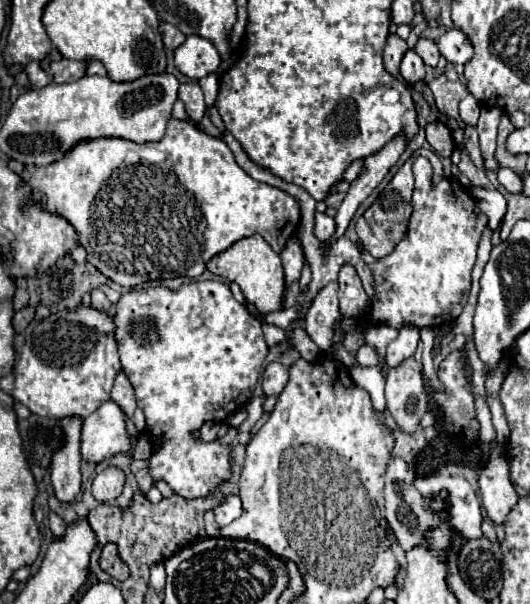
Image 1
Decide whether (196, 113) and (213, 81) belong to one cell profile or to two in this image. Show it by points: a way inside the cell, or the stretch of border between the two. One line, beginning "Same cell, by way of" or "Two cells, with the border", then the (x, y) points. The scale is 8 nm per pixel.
Two cells, with the border (198, 81), (200, 87), (203, 89), (204, 101), (206, 102), (207, 106)

